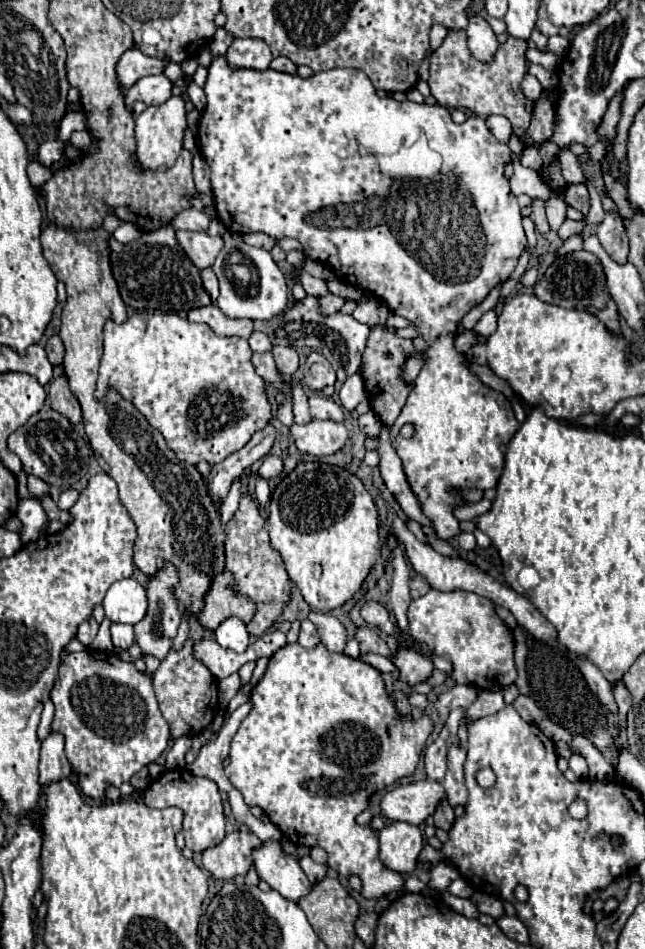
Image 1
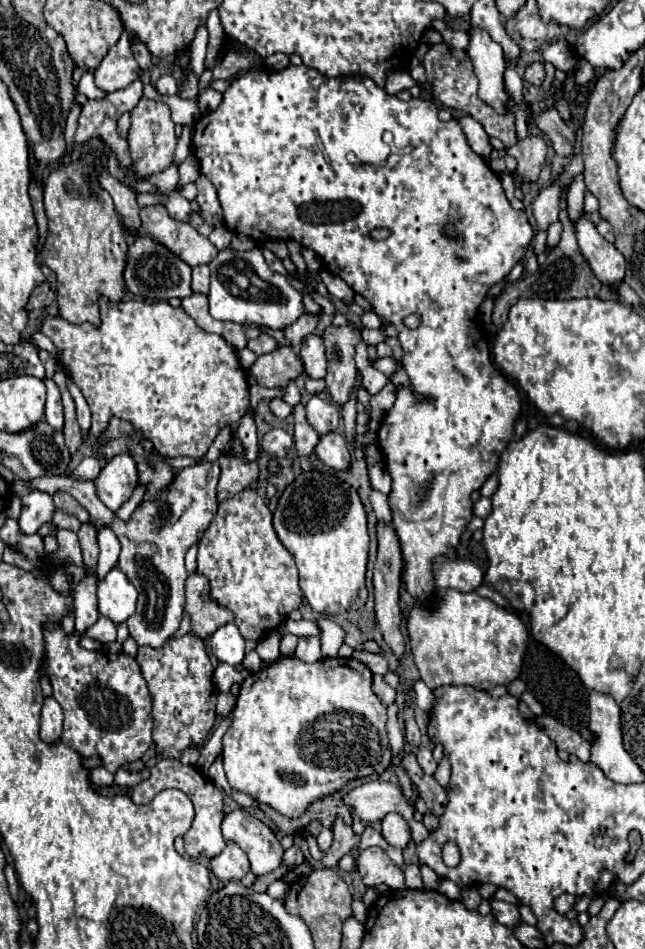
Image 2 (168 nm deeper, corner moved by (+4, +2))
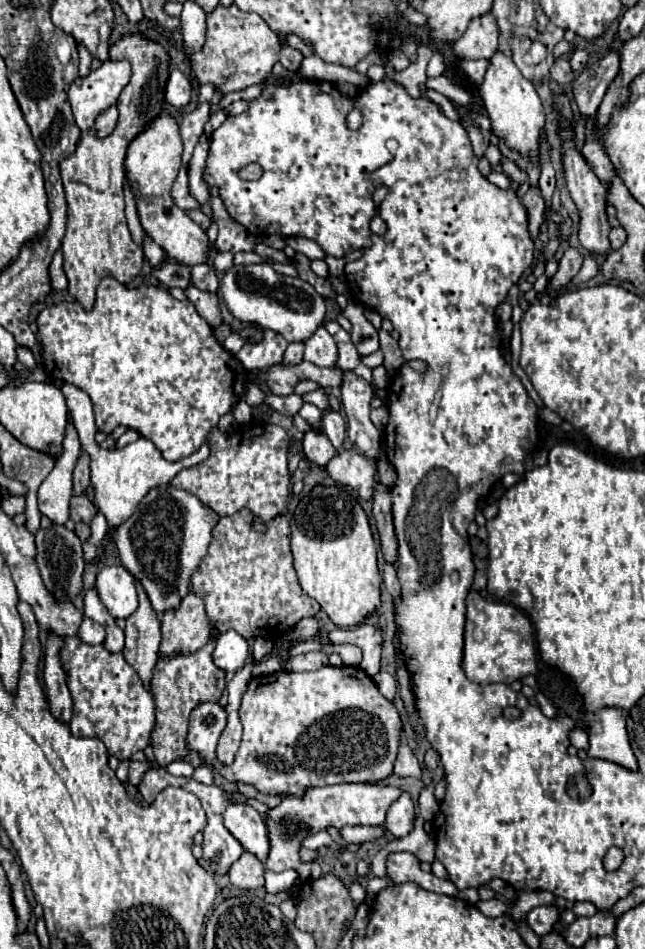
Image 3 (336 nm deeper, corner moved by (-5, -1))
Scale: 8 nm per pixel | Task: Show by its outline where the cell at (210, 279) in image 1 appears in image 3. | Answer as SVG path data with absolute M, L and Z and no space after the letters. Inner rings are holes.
M205 263L203 265L195 265L191 269L191 281L201 291L217 291L219 289L219 277L217 277L215 269L205 265Z

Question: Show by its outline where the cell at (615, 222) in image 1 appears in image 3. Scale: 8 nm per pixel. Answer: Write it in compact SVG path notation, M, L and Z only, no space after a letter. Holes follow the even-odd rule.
M613 227L609 233L609 243L611 243L611 251L617 251L627 239L627 233L623 227Z

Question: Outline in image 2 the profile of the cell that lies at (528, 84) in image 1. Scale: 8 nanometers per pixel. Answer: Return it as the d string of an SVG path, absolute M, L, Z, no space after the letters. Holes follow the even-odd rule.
M540 62L530 64L530 66L526 68L526 72L524 72L524 80L526 80L528 84L542 86L542 82L544 82L544 68L542 68L542 64L540 64Z

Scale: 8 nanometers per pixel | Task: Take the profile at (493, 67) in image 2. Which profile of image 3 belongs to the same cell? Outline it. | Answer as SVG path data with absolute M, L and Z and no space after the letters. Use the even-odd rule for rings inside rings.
M497 51L491 57L491 65L485 73L485 81L479 87L483 107L491 121L491 133L505 141L505 145L525 157L531 163L541 165L541 135L545 127L545 111L539 101L539 95L531 81L527 81L511 57Z

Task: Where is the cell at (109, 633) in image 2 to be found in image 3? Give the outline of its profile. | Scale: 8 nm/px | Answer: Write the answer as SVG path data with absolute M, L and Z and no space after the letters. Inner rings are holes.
M83 619L81 625L79 625L79 631L77 631L77 637L87 643L87 645L101 645L103 639L105 639L105 631L99 623L91 621L91 619Z

